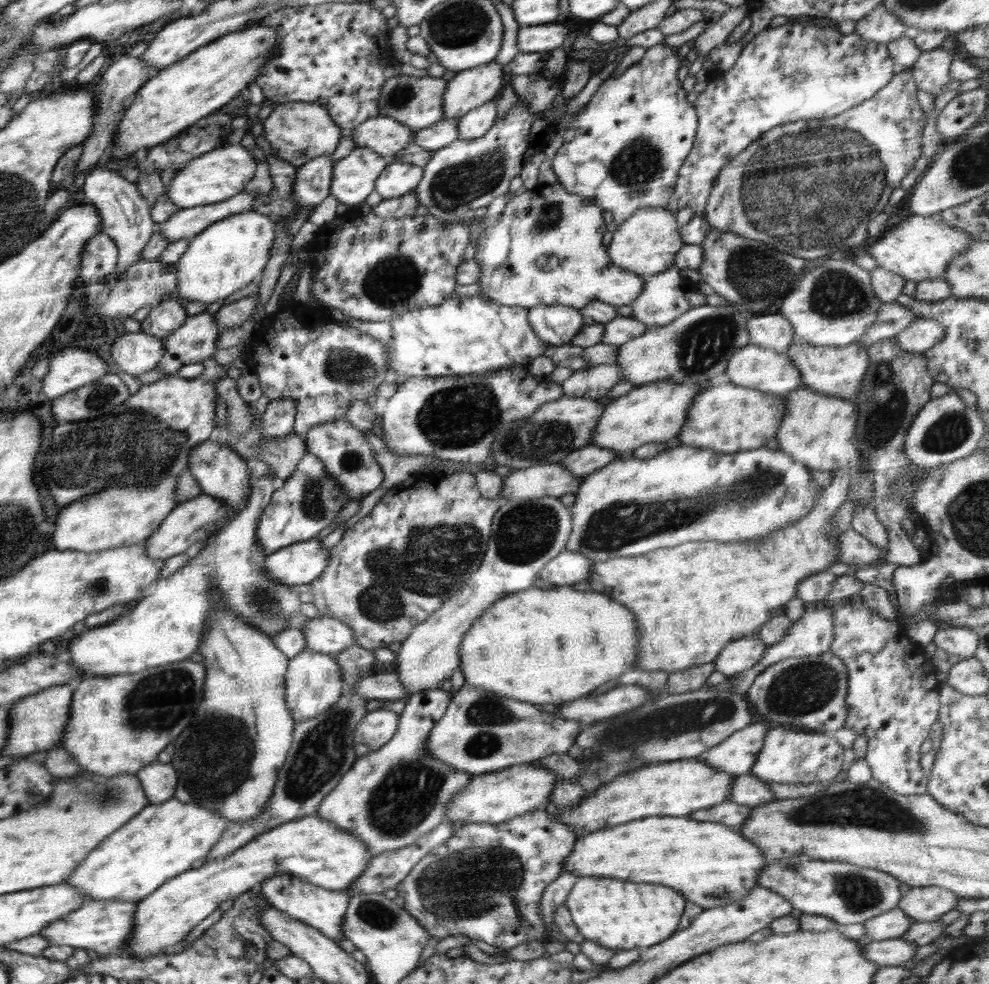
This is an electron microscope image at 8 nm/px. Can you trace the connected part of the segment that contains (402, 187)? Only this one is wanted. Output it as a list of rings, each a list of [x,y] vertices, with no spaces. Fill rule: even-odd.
[[[390,161],[378,176],[374,190],[382,199],[402,197],[416,190],[422,176],[424,173],[421,166]]]

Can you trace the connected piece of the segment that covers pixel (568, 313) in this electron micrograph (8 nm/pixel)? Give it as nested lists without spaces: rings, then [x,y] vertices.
[[[564,305],[533,306],[528,310],[528,323],[538,338],[551,345],[568,345],[585,327],[582,313]]]

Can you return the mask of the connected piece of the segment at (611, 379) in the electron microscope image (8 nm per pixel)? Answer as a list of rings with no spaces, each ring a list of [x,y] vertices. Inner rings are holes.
[[[600,363],[592,368],[576,370],[562,382],[564,395],[598,400],[624,380],[624,373],[618,363]]]

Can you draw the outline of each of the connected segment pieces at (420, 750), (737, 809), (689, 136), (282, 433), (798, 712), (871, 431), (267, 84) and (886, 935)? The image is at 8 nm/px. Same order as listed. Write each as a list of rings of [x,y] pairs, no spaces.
[[[423,689],[412,693],[399,714],[396,734],[382,747],[357,757],[350,770],[318,805],[316,815],[362,840],[372,858],[410,846],[444,821],[450,800],[470,784],[473,775],[454,769],[426,753],[428,734],[444,716],[452,692]]]
[[[728,801],[720,802],[716,806],[710,806],[704,810],[696,810],[689,816],[694,820],[718,822],[724,826],[738,829],[750,818],[750,812],[752,812],[752,807]]]
[[[662,43],[656,44],[656,46],[646,50],[642,60],[624,70],[618,77],[606,79],[594,95],[591,96],[590,101],[582,107],[582,112],[578,112],[574,121],[570,123],[569,128],[564,133],[564,142],[552,160],[551,167],[558,177],[557,182],[560,182],[566,191],[595,200],[598,206],[601,206],[604,210],[612,211],[613,220],[619,225],[627,218],[630,218],[637,210],[666,207],[669,204],[672,192],[675,190],[674,185],[678,178],[679,168],[682,166],[684,158],[690,154],[692,146],[694,146],[698,116],[693,103],[688,102],[686,99],[689,91],[683,87],[678,77],[676,77],[678,76],[678,69],[685,63],[681,62],[678,52],[679,50],[672,46]]]
[[[290,398],[270,401],[266,412],[260,415],[261,438],[278,440],[293,434],[297,405]]]
[[[830,651],[818,655],[791,656],[760,672],[745,696],[758,719],[770,722],[772,727],[798,726],[802,730],[832,733],[844,726],[848,716],[848,682],[844,661]]]
[[[894,337],[882,339],[868,348],[871,358],[862,380],[861,392],[852,400],[858,406],[856,443],[861,452],[861,463],[865,464],[873,477],[872,508],[877,519],[883,524],[888,538],[888,549],[883,562],[894,562],[898,566],[912,566],[922,563],[923,554],[913,546],[900,522],[908,518],[912,504],[894,498],[890,486],[896,478],[911,474],[913,463],[906,457],[904,444],[909,427],[916,414],[931,400],[930,392],[934,381],[928,373],[927,355],[923,352],[910,352],[898,347]]]
[[[326,2],[318,6],[286,6],[262,18],[260,24],[276,27],[278,31],[277,54],[265,63],[260,76],[254,80],[262,89],[264,100],[277,102],[316,103],[326,107],[338,126],[350,133],[358,124],[378,116],[380,88],[384,82],[400,76],[400,66],[388,54],[388,18],[382,9],[375,9],[370,2]]]
[[[896,908],[864,922],[866,934],[864,939],[870,941],[889,940],[890,938],[902,937],[906,930],[915,921],[909,918],[900,908]]]

